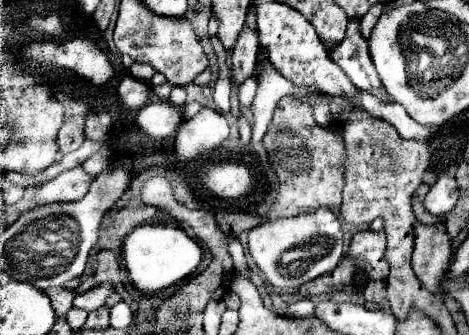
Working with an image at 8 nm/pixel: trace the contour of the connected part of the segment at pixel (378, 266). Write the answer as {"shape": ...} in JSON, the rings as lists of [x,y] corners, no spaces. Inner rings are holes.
{"shape":[[[361,230],[353,236],[347,256],[355,260],[359,270],[365,270],[371,278],[381,280],[389,274],[389,264],[385,260],[385,232],[373,232],[373,230]]]}

